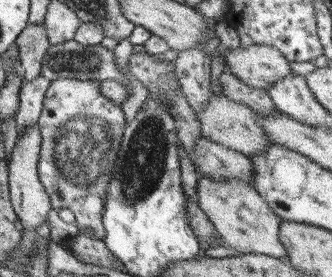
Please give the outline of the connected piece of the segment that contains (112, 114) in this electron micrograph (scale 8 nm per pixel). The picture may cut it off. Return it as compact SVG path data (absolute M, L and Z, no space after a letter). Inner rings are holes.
M70 78L49 83L43 95L41 112L36 123L41 137L37 173L39 182L48 194L51 208L70 209L75 217L78 233L84 234L85 229L91 229L96 240L102 240L105 238L105 229L101 221L104 211L103 195L108 193L108 184L103 178L106 170L113 164L114 157L117 157L126 122L120 106L100 94L98 82L98 80Z

